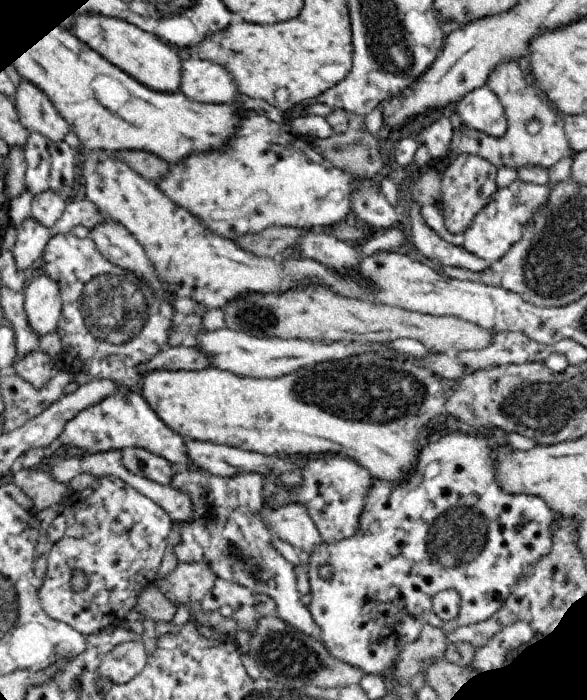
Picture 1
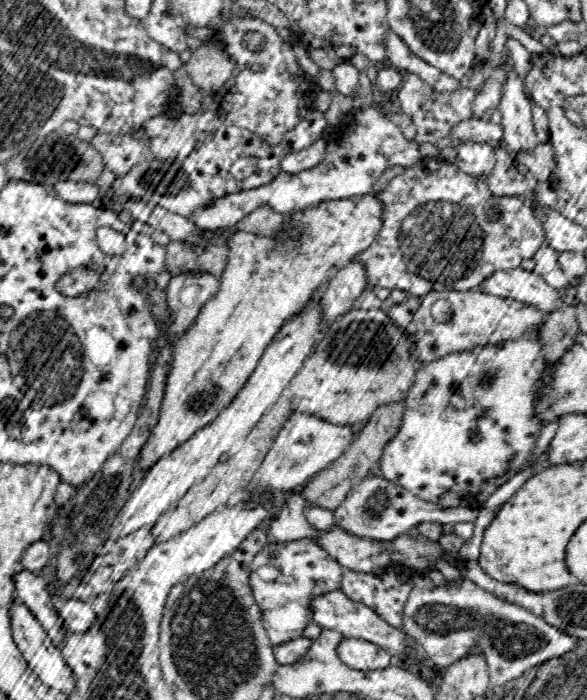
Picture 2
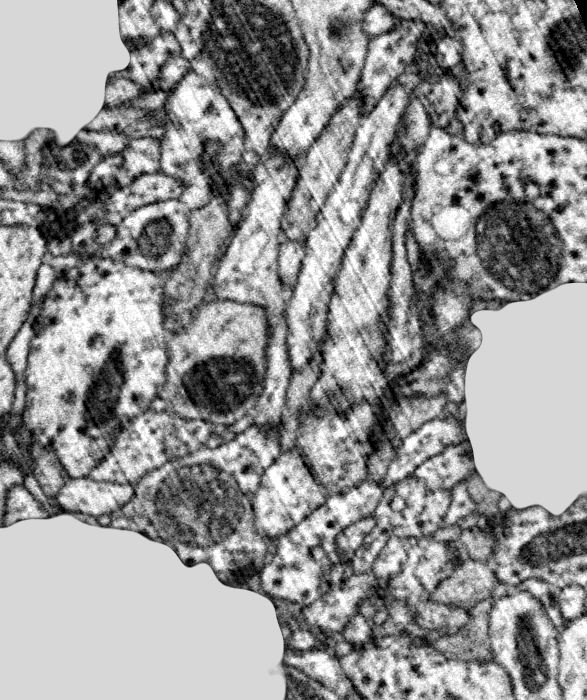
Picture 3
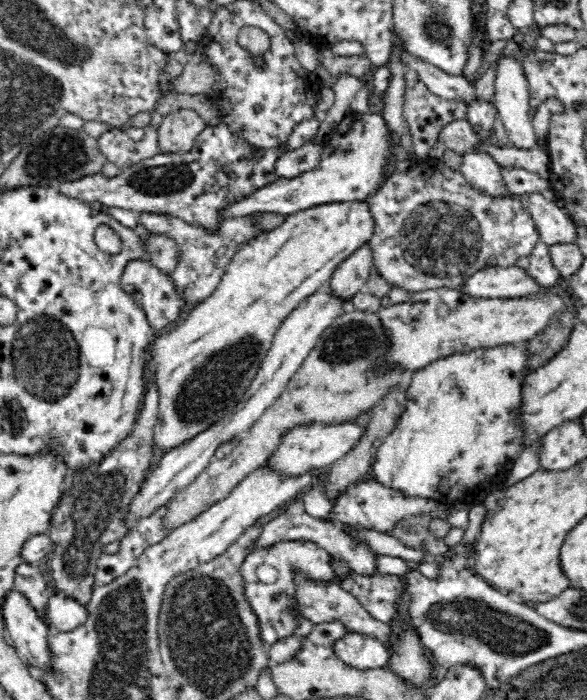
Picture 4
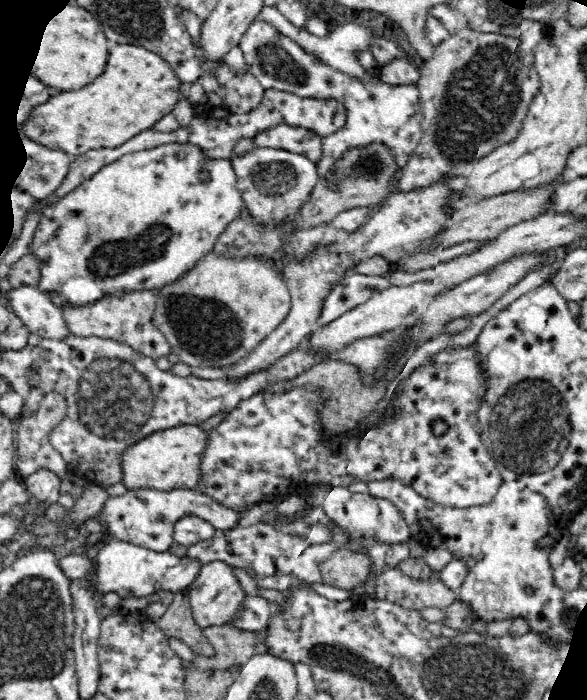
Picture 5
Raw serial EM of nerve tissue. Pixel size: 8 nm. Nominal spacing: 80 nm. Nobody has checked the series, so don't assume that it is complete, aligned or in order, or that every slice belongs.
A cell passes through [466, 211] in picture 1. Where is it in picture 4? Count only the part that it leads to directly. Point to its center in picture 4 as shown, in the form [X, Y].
[322, 604]

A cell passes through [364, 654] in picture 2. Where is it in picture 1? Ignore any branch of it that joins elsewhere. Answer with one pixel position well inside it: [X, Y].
[481, 107]

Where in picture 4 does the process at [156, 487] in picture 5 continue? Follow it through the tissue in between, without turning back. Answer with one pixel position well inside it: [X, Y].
[202, 369]

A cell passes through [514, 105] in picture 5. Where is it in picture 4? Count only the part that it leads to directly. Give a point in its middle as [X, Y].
[211, 649]

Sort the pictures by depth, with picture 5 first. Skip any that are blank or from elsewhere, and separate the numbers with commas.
5, 3, 2, 4, 1

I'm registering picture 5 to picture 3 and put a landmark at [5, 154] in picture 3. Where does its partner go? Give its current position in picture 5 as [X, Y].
[227, 16]

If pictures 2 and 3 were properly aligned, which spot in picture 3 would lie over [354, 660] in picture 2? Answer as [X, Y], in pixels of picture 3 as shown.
[117, 88]

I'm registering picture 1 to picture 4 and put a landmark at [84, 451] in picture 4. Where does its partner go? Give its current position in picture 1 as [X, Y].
[504, 448]

